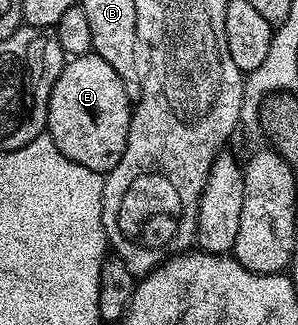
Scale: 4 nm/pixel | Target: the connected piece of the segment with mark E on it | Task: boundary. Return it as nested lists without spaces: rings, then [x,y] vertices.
[[[90,51],[66,60],[59,79],[55,79],[55,87],[51,87],[45,124],[48,137],[67,159],[102,175],[111,172],[119,159],[123,159],[132,118],[123,79],[115,75],[115,70],[104,59]]]

